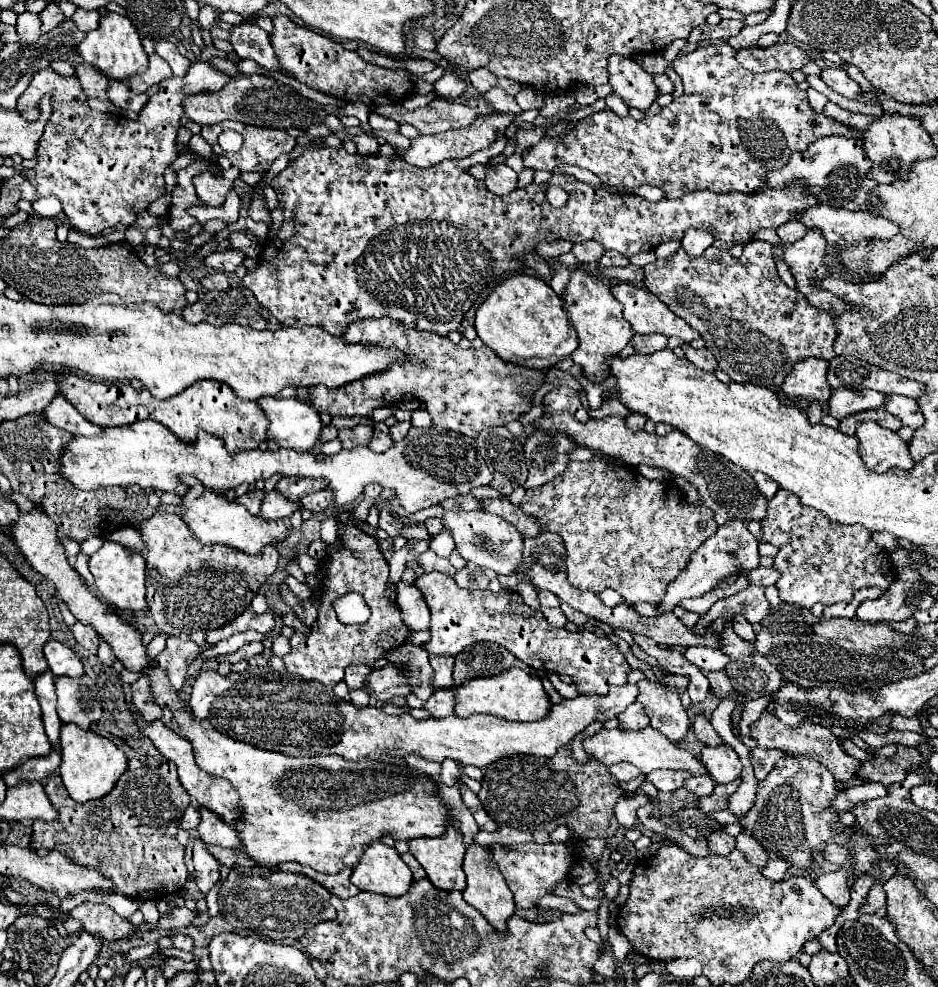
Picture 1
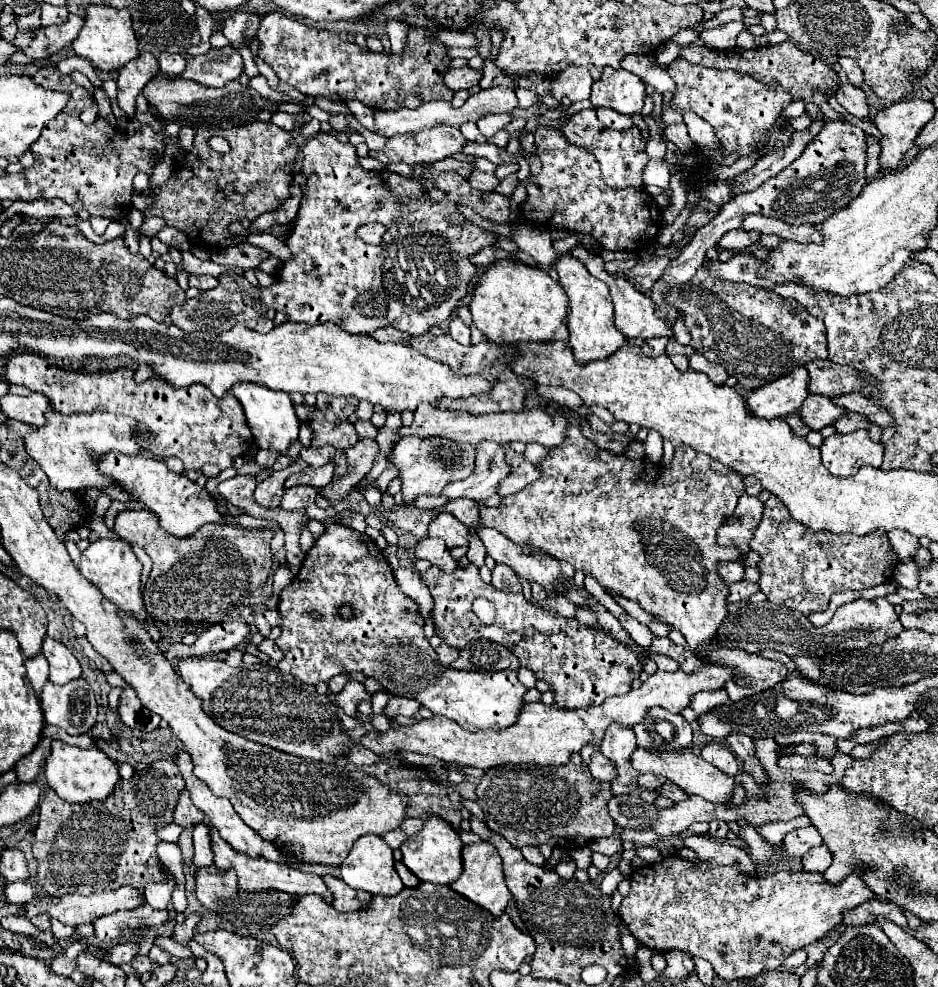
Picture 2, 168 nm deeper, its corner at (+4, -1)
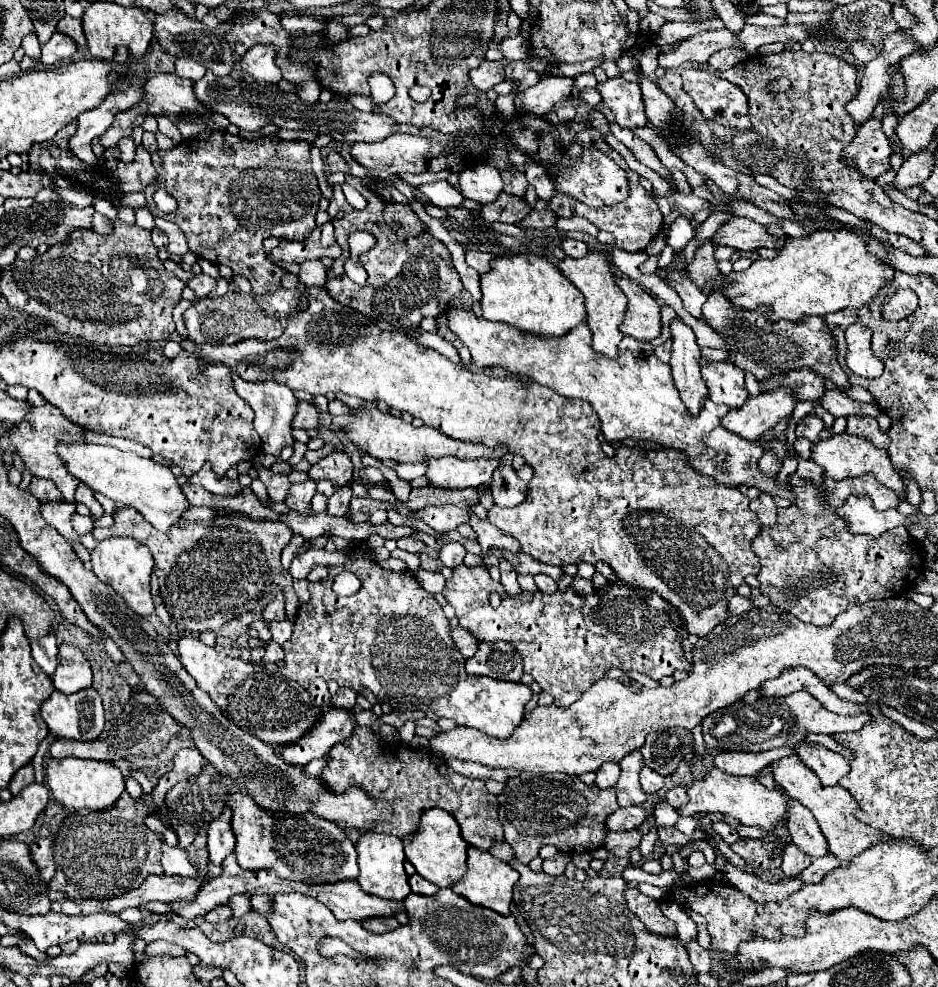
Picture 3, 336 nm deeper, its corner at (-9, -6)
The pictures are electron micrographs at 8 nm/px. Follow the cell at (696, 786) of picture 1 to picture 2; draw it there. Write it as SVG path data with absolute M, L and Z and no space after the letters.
M664 782L656 792L664 798L670 798L672 802L682 802L688 798L688 794L684 794L684 790L680 790L674 782Z

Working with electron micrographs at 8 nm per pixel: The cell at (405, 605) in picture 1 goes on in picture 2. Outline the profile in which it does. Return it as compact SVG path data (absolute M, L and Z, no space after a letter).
M398 568L398 570L394 570L394 576L398 582L398 588L420 606L420 612L426 618L434 602L432 602L432 596L428 594L428 586L424 586L420 574L414 572L412 568Z

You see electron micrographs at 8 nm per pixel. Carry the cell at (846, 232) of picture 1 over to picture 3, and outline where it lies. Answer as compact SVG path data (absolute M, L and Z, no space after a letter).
M737 217L733 223L727 223L721 227L717 239L713 239L715 245L729 245L739 251L755 251L759 247L771 247L771 249L783 249L787 239L779 239L767 231L767 227L755 223L753 219Z

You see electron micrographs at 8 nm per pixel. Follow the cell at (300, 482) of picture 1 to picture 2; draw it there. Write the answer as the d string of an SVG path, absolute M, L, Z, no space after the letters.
M328 462L320 468L314 468L314 466L308 466L306 474L296 474L294 480L296 482L302 482L302 484L310 484L314 488L322 488L326 484L330 484L330 480L334 478L334 462Z

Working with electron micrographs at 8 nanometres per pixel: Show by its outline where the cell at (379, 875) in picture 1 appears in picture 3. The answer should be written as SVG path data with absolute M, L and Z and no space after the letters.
M369 833L357 841L357 853L359 853L357 881L365 893L377 895L381 899L391 899L391 901L403 901L411 893L411 887L407 883L407 873L403 869L405 853L403 853L401 839L385 835L385 833Z

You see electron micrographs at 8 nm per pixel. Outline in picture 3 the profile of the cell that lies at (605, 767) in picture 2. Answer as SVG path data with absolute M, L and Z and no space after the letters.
M603 763L599 767L599 771L597 771L595 785L597 787L605 787L605 789L613 787L617 783L617 779L619 779L619 773L621 773L621 769L619 769L617 763Z

